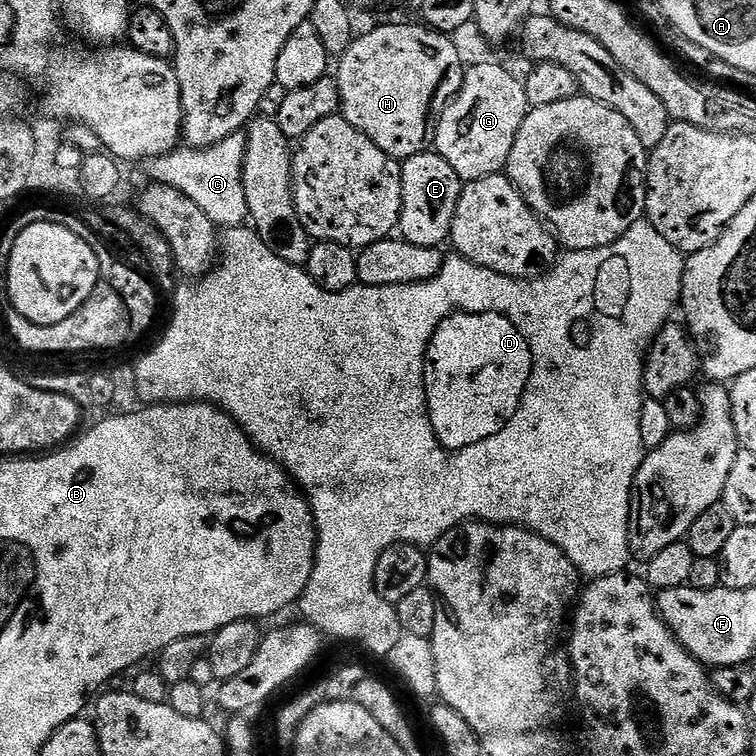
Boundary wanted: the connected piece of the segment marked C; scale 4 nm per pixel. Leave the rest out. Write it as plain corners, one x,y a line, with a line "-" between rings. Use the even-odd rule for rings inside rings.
238,131
230,138
222,141
215,150
198,154
189,170
188,180
184,184
184,192
195,207
204,211
217,226
240,226
245,223
244,187
242,186
242,170
244,169
244,150
247,135

